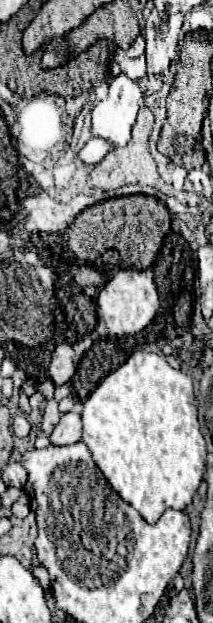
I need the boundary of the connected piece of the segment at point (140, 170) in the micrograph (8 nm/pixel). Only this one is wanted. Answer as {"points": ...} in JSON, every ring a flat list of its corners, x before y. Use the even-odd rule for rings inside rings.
{"points":[[143,106,139,110,139,116,137,116,137,122,133,126,133,138,129,140,129,144,125,148,115,148,111,150,99,164,84,165,83,166,83,178,89,180,89,186,91,188,99,188,99,190,113,190,113,192,105,192,103,198,113,198,113,196,129,196,129,194,147,194,147,196,155,196,159,200,165,200,165,204,171,215,175,213,181,213,181,209,184,209,181,203,175,197,163,196,161,192,157,192,155,188,159,186,159,172,157,172,157,166,155,166,155,160,149,152,149,136,151,136,151,130,153,130,153,112],[125,184,133,184,133,186,125,186],[137,184,145,184,145,186,137,186],[115,188,121,188,121,190,115,190]]}

